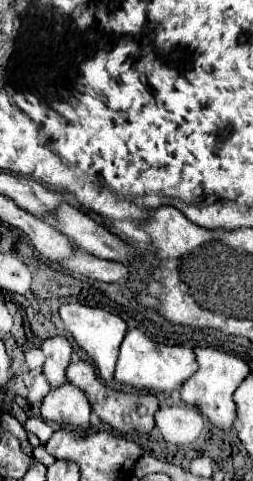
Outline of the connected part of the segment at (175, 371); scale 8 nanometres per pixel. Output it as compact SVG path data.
M129 328L123 342L121 352L115 368L115 380L121 384L135 386L139 390L153 390L155 394L165 392L171 394L179 390L179 386L197 370L197 362L193 356L193 350L187 346L165 346L159 342L153 342L143 330Z

